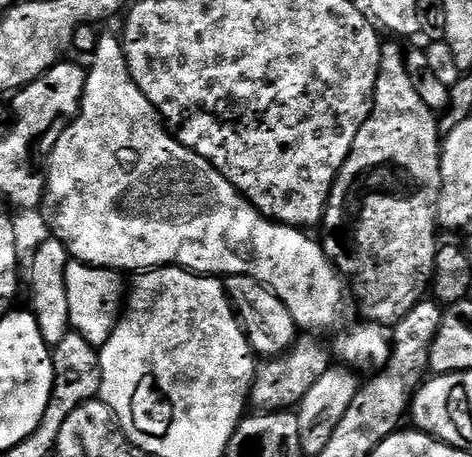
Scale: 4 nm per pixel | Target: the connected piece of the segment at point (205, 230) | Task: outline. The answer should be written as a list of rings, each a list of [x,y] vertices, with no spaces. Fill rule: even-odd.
[[[106,34],[99,35],[98,37],[98,45],[96,46],[92,59],[91,64],[88,64],[89,71],[86,73],[86,89],[84,90],[84,94],[82,95],[82,105],[80,106],[80,110],[78,111],[77,116],[74,117],[73,120],[67,124],[66,128],[62,133],[58,135],[57,140],[54,142],[54,147],[50,149],[48,153],[48,167],[45,169],[46,173],[46,195],[44,197],[44,204],[45,207],[54,208],[54,216],[52,215],[52,232],[53,235],[66,247],[66,251],[70,253],[71,257],[75,260],[79,260],[82,264],[87,264],[88,266],[96,266],[97,268],[112,268],[115,269],[123,274],[129,274],[129,272],[134,272],[133,274],[141,274],[143,272],[149,272],[151,268],[187,268],[190,272],[197,272],[200,276],[212,276],[215,278],[225,278],[228,276],[251,276],[253,280],[261,280],[263,284],[267,287],[270,287],[274,290],[274,293],[278,295],[280,298],[280,302],[284,302],[284,306],[288,306],[288,310],[292,314],[292,318],[295,322],[297,322],[299,329],[303,333],[306,334],[318,334],[314,332],[330,332],[333,330],[334,327],[337,326],[338,323],[341,322],[342,319],[346,316],[346,288],[348,292],[347,283],[344,281],[344,277],[341,272],[335,268],[334,264],[330,261],[330,257],[326,254],[326,249],[323,247],[321,243],[314,243],[314,242],[300,242],[297,244],[296,252],[292,253],[290,256],[290,240],[294,240],[297,236],[300,236],[299,229],[291,228],[288,224],[280,224],[273,220],[267,220],[265,216],[262,215],[261,212],[258,211],[257,208],[254,207],[253,204],[250,203],[246,197],[242,196],[237,190],[234,189],[232,186],[232,182],[228,182],[228,178],[224,178],[224,174],[220,174],[217,170],[208,163],[207,160],[204,158],[200,158],[196,155],[192,150],[188,150],[186,147],[181,144],[178,139],[174,135],[172,135],[167,128],[167,125],[164,123],[161,116],[158,115],[158,111],[154,109],[152,106],[152,102],[148,102],[148,98],[142,91],[140,90],[140,86],[136,86],[136,82],[132,78],[132,74],[130,73],[130,67],[128,66],[128,62],[126,61],[126,51],[122,49],[122,42],[121,39],[117,35],[114,36],[106,36]],[[330,291],[334,291],[331,294],[330,300],[334,304],[326,304],[321,308],[318,305],[318,299],[321,296],[326,296],[329,294]]]

